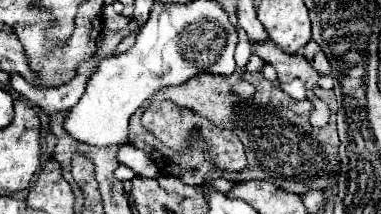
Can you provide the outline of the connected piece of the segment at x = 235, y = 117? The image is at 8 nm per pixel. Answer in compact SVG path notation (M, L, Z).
M202 74L188 80L188 84L166 86L156 96L160 100L172 100L178 108L194 110L202 114L210 122L220 128L232 130L244 144L248 164L240 172L232 172L226 180L240 182L240 180L266 180L282 190L290 190L296 194L306 194L308 190L322 190L334 184L340 158L338 158L338 134L334 122L324 128L312 128L308 122L308 114L312 110L312 102L308 100L294 100L286 92L278 88L278 84L268 82L266 78L254 82L256 94L248 100L236 98L230 90L240 80L252 80L252 74L230 74L218 76L210 74L210 86L202 86Z

